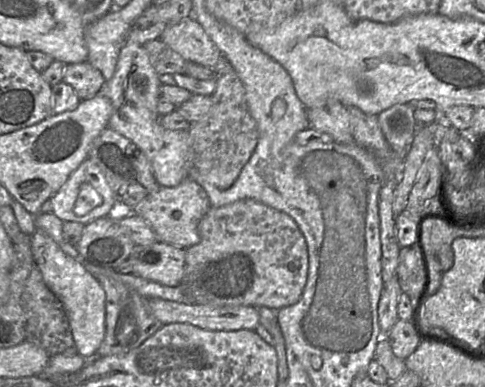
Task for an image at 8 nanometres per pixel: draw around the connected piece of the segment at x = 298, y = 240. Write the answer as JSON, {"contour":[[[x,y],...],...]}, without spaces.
{"contour":[[[242,199],[222,207],[211,207],[199,223],[199,243],[185,249],[185,272],[182,282],[178,285],[183,292],[185,304],[205,306],[265,306],[278,311],[280,308],[295,304],[301,297],[308,275],[309,259],[306,239],[298,224],[286,213],[267,206],[253,199]]]}

